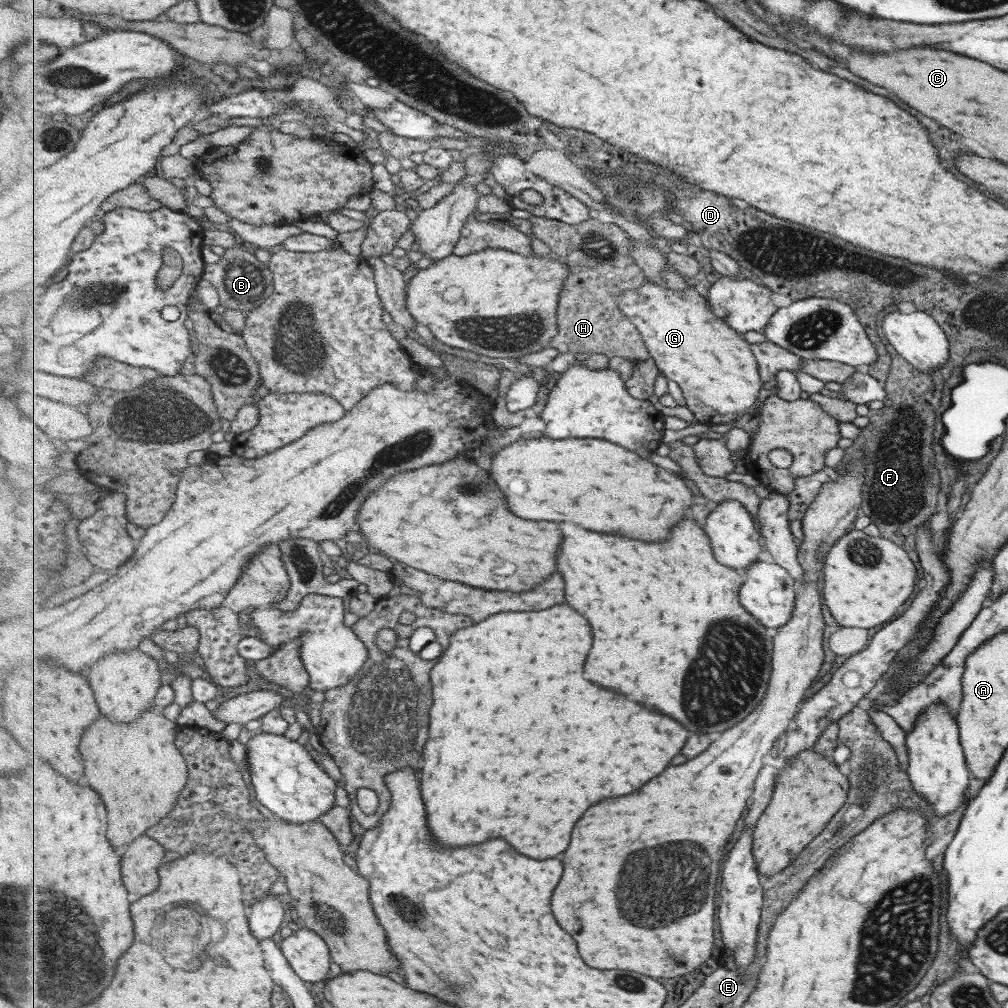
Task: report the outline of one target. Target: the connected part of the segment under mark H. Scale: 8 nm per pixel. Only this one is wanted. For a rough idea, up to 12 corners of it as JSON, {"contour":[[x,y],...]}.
{"contour":[[535,215],[535,237],[572,268],[561,353],[652,356],[621,292],[647,280],[615,223]]}

